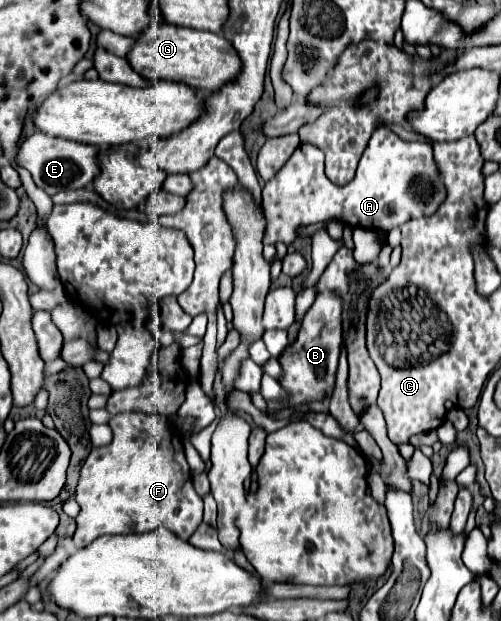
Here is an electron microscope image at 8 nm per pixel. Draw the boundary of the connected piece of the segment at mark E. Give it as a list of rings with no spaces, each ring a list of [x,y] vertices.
[[[32,133],[18,149],[18,163],[26,167],[34,179],[34,183],[44,189],[48,195],[56,195],[66,189],[80,189],[92,185],[96,179],[96,147],[88,147],[86,143],[72,143],[68,139],[56,139],[44,133]]]

